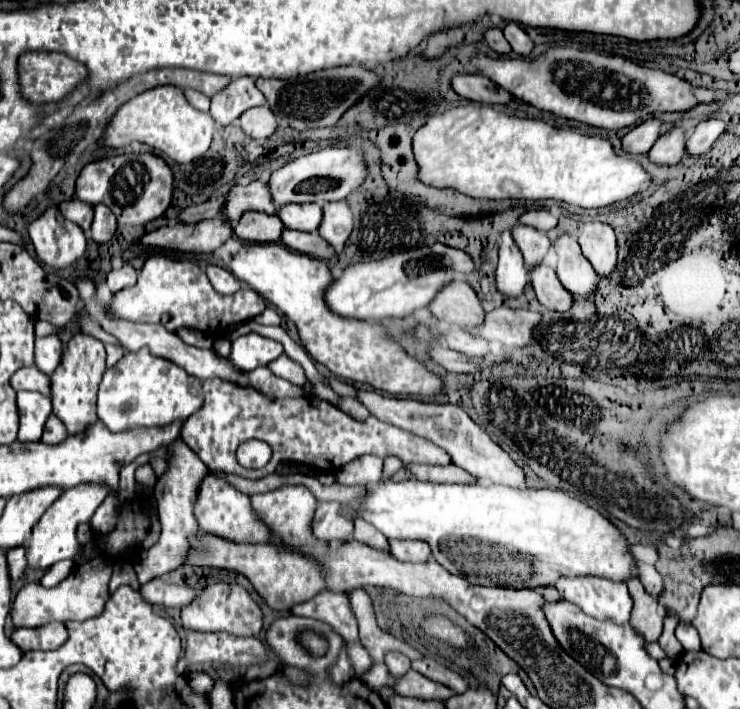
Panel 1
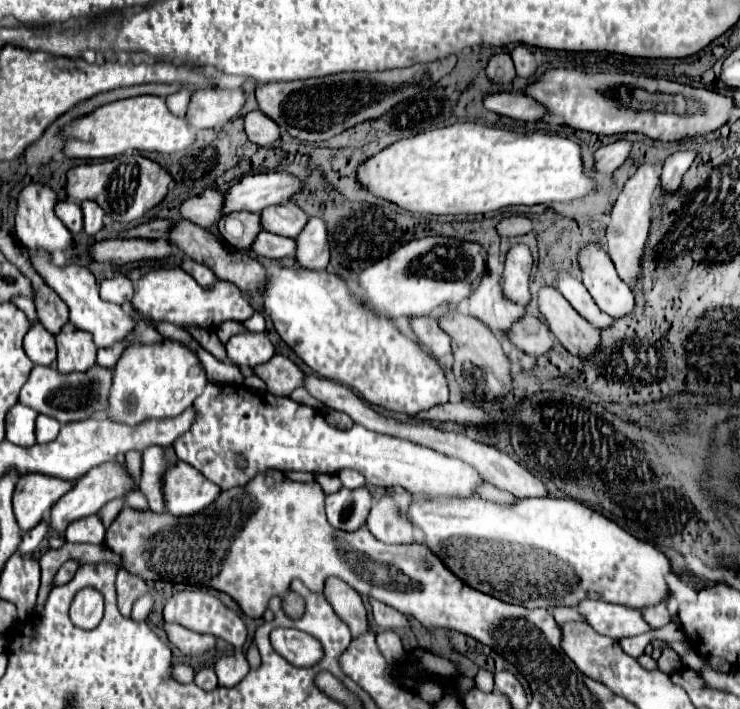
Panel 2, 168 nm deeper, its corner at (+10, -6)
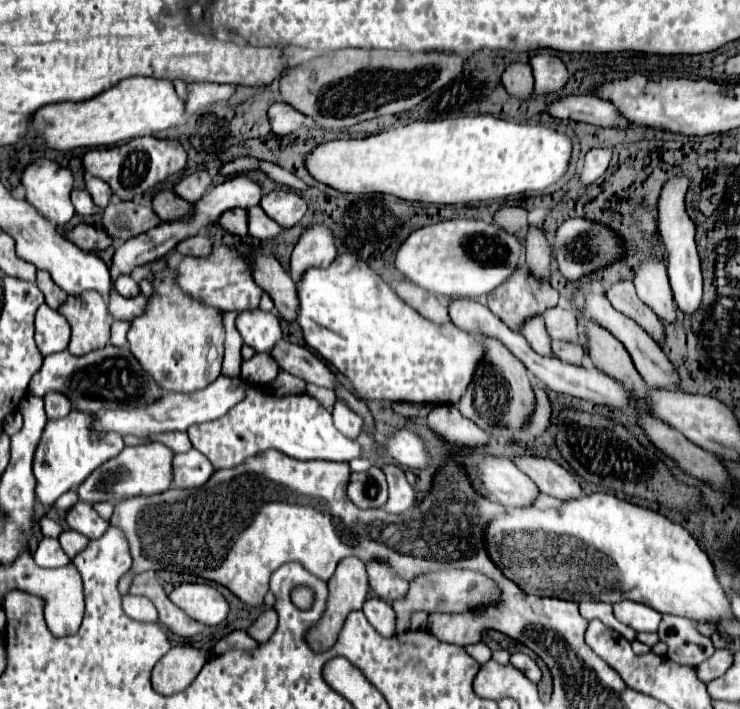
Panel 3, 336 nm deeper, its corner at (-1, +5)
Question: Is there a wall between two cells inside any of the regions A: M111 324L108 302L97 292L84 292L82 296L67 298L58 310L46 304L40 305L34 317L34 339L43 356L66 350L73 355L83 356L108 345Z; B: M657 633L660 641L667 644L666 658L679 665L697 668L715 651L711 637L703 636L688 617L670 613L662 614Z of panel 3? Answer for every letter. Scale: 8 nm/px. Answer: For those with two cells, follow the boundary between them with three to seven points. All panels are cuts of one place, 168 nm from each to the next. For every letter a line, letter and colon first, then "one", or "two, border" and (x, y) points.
A: two, border (58, 310), (66, 320), (70, 330), (67, 349)
B: one

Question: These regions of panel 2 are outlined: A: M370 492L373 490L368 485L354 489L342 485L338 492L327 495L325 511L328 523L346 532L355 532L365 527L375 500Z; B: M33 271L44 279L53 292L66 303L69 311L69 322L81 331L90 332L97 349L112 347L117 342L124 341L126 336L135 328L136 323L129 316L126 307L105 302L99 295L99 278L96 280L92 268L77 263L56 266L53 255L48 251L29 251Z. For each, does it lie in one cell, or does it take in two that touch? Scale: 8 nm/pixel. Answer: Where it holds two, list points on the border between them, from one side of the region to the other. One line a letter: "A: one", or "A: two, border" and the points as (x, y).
A: one
B: one

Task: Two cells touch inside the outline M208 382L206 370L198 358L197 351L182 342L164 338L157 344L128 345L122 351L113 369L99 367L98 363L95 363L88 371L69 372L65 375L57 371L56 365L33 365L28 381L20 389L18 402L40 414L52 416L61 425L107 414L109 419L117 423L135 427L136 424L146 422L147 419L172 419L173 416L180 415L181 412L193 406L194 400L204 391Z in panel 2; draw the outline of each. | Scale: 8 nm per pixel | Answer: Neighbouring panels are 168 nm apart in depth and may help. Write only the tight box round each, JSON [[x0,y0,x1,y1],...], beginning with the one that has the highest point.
[[109,338,209,424],[18,363,113,425]]

